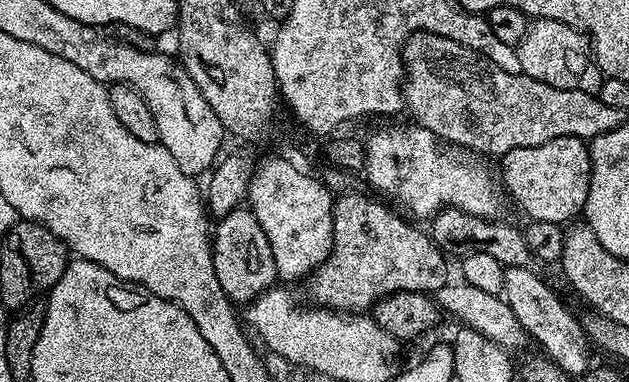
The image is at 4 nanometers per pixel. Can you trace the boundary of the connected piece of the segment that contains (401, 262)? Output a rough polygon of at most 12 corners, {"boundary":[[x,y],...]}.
{"boundary":[[375,196],[332,206],[317,306],[360,315],[449,284],[441,246]]}

